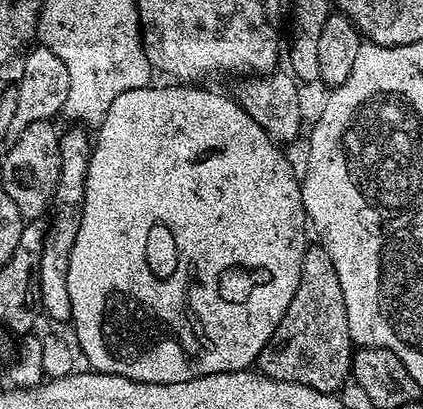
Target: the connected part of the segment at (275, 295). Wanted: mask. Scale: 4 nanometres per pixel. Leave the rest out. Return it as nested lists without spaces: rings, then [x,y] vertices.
[[[173,86],[177,88],[132,88],[129,92],[119,94],[115,102],[111,102],[111,110],[106,114],[99,125],[101,133],[95,136],[95,147],[89,158],[89,177],[85,183],[85,206],[81,213],[81,229],[77,235],[77,241],[73,251],[69,254],[68,286],[71,294],[71,306],[73,307],[72,327],[77,327],[77,340],[81,343],[81,352],[89,359],[88,367],[94,372],[110,372],[112,376],[126,376],[129,380],[136,380],[143,384],[178,384],[194,380],[200,376],[214,376],[220,372],[236,372],[250,367],[249,363],[260,357],[265,349],[266,342],[271,334],[279,326],[287,306],[291,306],[291,298],[301,281],[301,263],[305,257],[307,241],[305,241],[305,205],[301,202],[301,186],[299,176],[293,173],[289,160],[280,152],[278,141],[265,131],[262,121],[256,115],[244,112],[233,100],[220,96],[217,92],[208,92],[205,86]]]

